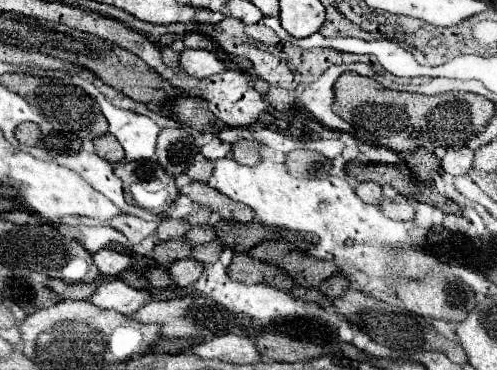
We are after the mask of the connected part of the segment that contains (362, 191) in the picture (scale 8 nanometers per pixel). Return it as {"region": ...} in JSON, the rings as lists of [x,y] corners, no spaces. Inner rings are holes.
{"region":[[[360,183],[356,187],[356,195],[360,199],[364,199],[366,203],[370,203],[370,205],[380,205],[382,197],[384,197],[382,195],[382,187],[376,185],[376,183]]]}

